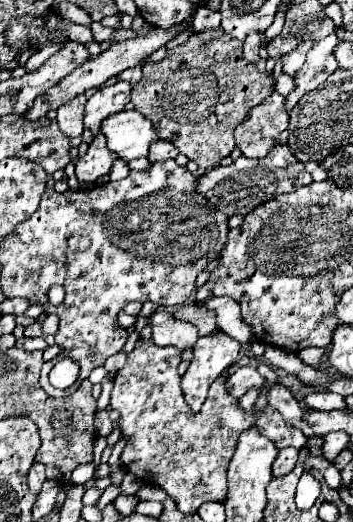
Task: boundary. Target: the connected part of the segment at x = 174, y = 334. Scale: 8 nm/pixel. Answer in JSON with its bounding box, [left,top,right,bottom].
[146,310,198,350]

